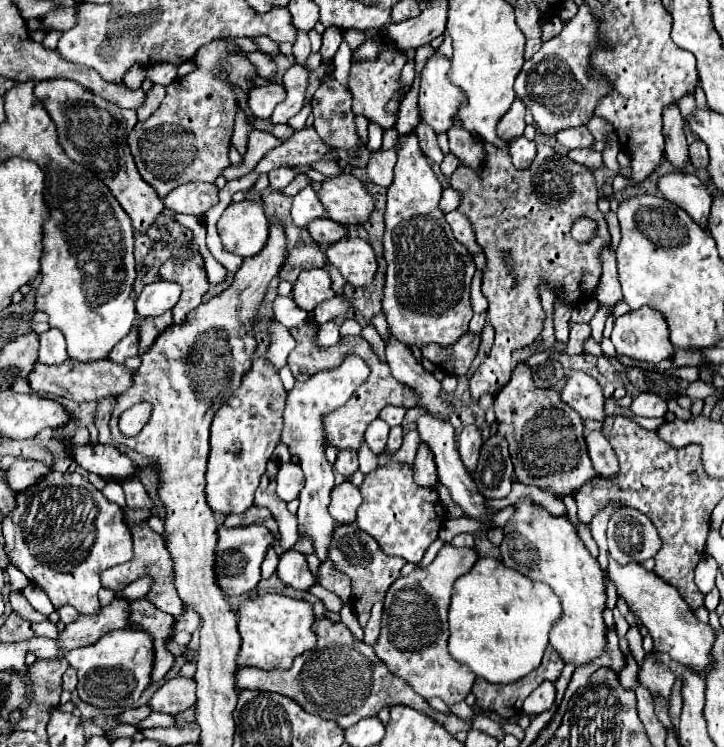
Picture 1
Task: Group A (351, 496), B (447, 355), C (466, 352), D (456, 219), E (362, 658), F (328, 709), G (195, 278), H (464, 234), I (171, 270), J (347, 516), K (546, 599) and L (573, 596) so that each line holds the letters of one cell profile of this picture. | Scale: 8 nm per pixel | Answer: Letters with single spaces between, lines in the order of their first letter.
A J
B C
D H
E F
G I
K
L

